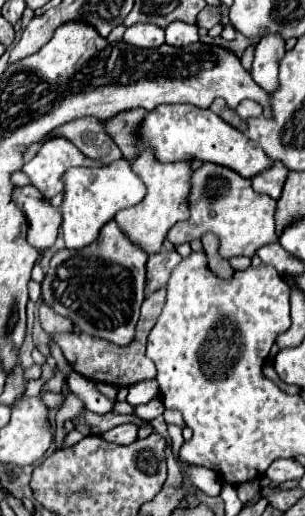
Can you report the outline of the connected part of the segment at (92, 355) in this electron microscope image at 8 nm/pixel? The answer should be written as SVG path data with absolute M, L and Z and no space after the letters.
M159 289L159 291L145 297L145 301L141 305L141 319L137 323L135 339L125 347L115 345L105 339L99 339L99 337L83 335L83 333L63 333L63 335L55 335L53 339L61 347L65 359L71 363L71 367L87 379L109 383L109 385L115 385L115 387L129 387L137 381L155 379L157 369L145 355L145 343L147 343L147 335L153 329L163 305L165 305L165 289Z

